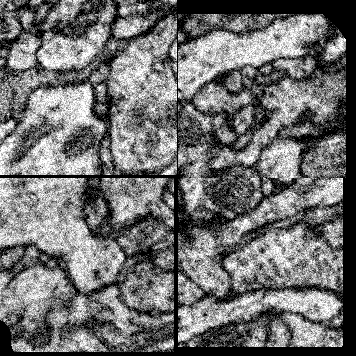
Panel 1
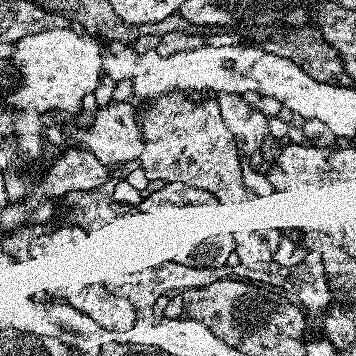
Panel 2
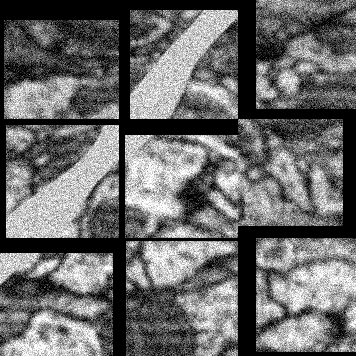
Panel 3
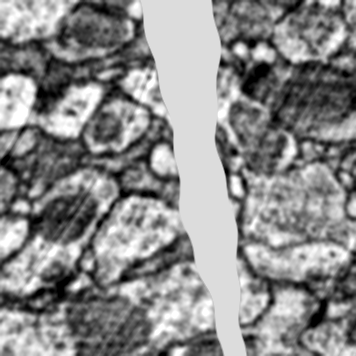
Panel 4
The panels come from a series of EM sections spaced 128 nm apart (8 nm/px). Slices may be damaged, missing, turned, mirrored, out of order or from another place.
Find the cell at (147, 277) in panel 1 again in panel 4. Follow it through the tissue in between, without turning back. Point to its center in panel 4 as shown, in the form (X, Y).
(315, 260)

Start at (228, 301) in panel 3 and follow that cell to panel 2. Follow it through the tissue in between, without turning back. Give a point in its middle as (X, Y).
(260, 322)

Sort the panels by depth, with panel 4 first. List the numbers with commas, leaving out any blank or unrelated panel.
4, 3, 2, 1

